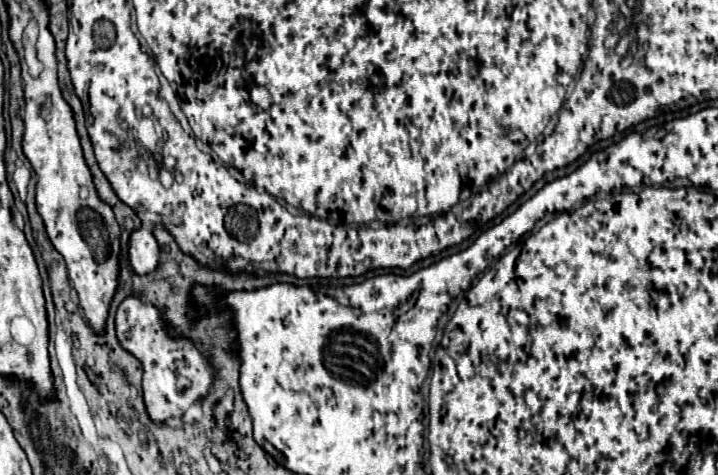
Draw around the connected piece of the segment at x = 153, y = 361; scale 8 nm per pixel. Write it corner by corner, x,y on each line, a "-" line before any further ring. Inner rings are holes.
129,296
117,308
115,324
117,338
123,348
143,360
145,404
149,416
155,422
181,418
191,404
207,396
207,388
211,388
211,376
215,374
215,370
193,342
169,338
167,324
163,324
163,312
159,312
159,308
151,308
151,304

